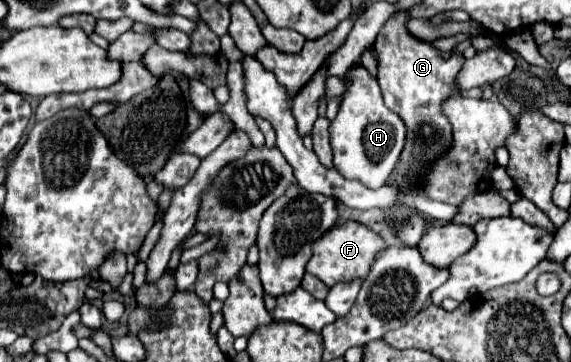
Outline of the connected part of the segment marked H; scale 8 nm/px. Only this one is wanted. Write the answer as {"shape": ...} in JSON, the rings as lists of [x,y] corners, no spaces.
{"shape":[[[363,65],[349,67],[345,79],[347,87],[339,103],[339,113],[329,125],[333,165],[345,179],[359,179],[361,183],[365,183],[365,187],[377,189],[387,183],[395,163],[399,161],[407,127],[403,119],[383,103],[377,79]]]}

